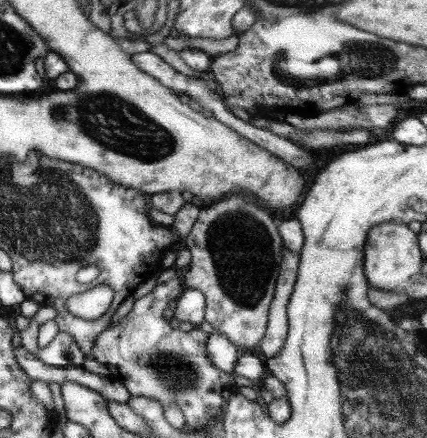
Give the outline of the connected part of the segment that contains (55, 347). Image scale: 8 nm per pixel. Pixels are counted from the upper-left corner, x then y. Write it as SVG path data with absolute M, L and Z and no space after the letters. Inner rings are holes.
M60 331L54 335L48 346L39 349L34 356L48 365L61 369L80 367L85 360L72 337Z

